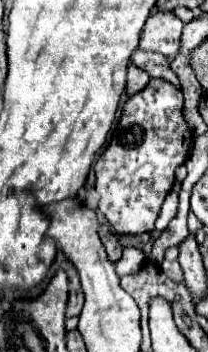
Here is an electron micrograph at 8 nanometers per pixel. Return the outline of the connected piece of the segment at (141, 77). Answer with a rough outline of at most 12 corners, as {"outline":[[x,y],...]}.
{"outline":[[130,65],[126,95],[136,95],[148,85],[146,71]]}

